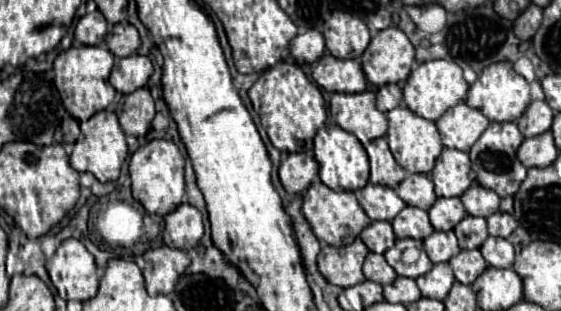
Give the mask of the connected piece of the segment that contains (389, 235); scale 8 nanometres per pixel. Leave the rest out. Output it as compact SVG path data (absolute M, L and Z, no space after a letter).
M372 221L362 233L360 239L364 241L364 245L374 251L374 253L384 253L386 249L390 249L396 241L392 225L388 221Z

